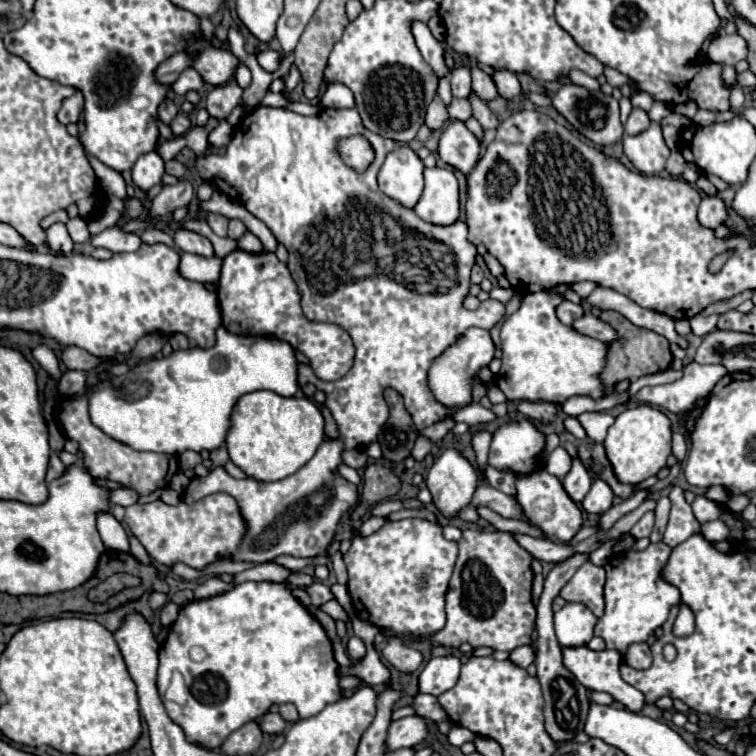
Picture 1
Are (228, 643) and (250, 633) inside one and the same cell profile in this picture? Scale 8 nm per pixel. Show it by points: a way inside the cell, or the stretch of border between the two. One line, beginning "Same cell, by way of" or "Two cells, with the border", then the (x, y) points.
Same cell, by way of (240, 642)

